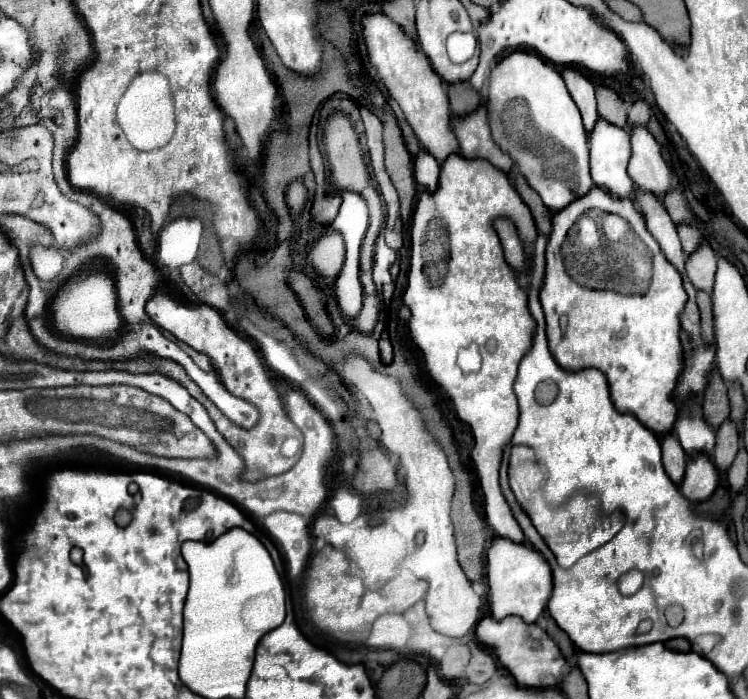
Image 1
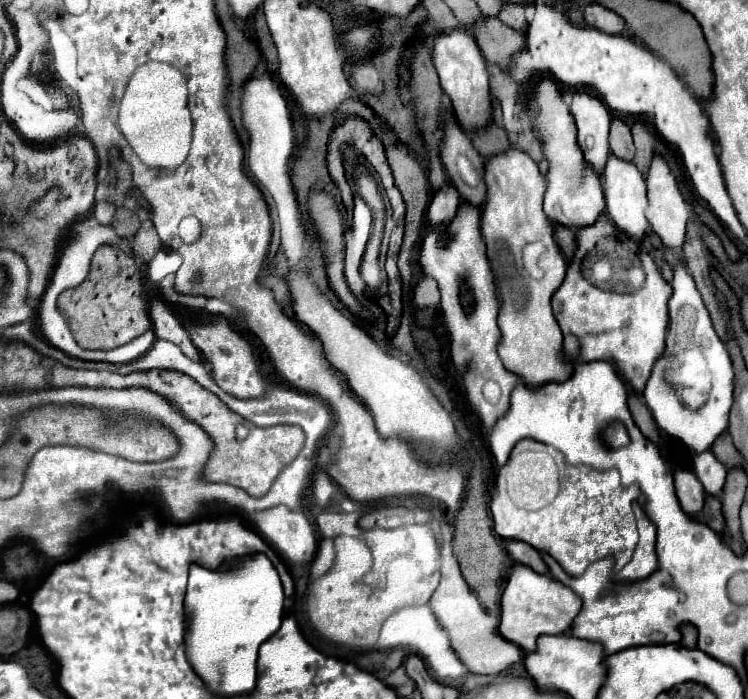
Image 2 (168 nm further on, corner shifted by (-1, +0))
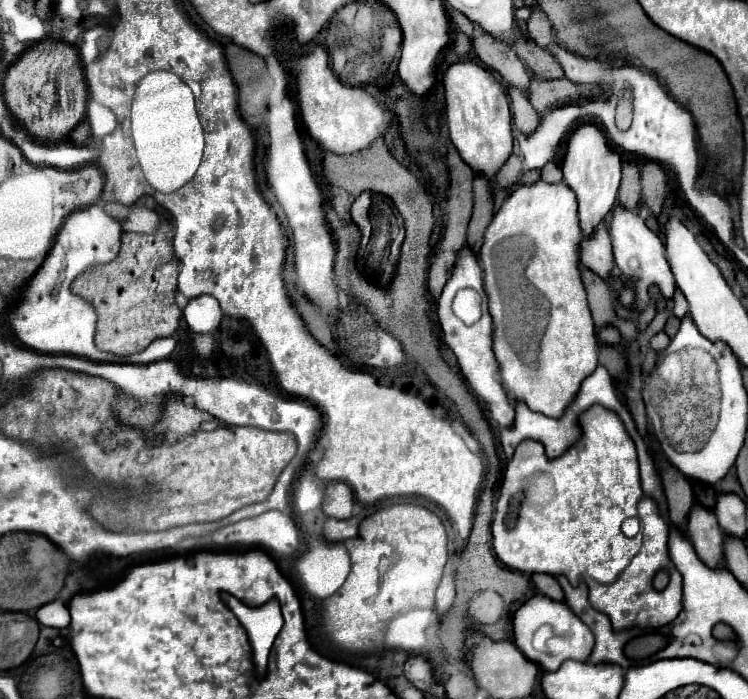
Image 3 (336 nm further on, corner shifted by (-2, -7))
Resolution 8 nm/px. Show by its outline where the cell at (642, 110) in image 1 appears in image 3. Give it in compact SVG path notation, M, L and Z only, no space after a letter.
M646 162L642 166L642 196L650 214L658 218L666 200L666 174L656 162Z

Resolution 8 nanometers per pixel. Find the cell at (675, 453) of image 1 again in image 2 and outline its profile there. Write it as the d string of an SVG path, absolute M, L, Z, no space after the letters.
M677 469L673 473L673 479L675 479L677 499L683 507L683 511L687 511L689 515L697 515L701 511L703 499L705 499L703 485L695 477L695 473L689 471L689 469Z

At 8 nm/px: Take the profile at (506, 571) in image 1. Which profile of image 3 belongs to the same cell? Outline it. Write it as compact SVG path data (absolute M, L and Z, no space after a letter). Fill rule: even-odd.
M542 594L532 596L530 600L526 600L514 614L514 644L524 652L524 656L536 664L540 664L542 670L552 672L558 670L560 664L564 660L578 660L578 662L586 662L588 656L592 654L592 642L594 642L594 634L590 632L588 626L584 626L584 622L580 622L580 618L576 618L576 614L572 614L572 610L562 604L562 602L552 602L550 598L544 598ZM540 626L552 626L554 636L550 638L550 654L544 652L536 652L532 648L532 636Z

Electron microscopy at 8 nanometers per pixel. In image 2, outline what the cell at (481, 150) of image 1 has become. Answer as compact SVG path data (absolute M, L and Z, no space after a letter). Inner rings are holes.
M507 149L503 153L491 155L485 159L483 165L483 177L487 183L487 203L483 207L481 215L481 231L487 243L487 255L493 263L493 269L499 277L499 295L501 295L501 311L499 311L499 329L501 329L501 343L499 343L499 357L511 373L519 375L529 387L539 387L547 381L565 381L571 375L571 363L565 361L561 353L561 329L551 313L551 295L561 285L565 277L567 263L563 255L559 253L555 241L553 241L553 225L543 213L543 193L545 193L545 177L539 173L539 167L535 161L519 151L519 149ZM529 243L543 243L545 251L537 259L539 269L543 269L543 277L535 279L527 273L523 265L523 249Z

